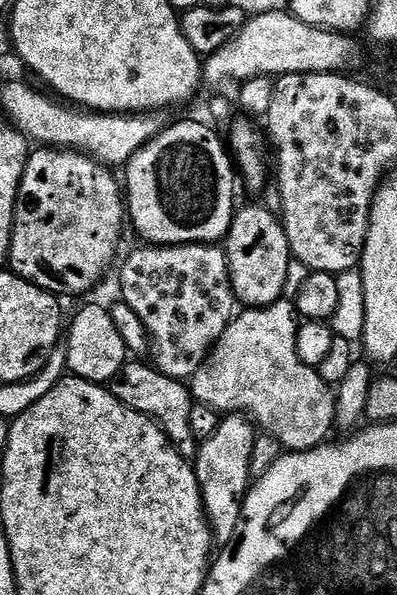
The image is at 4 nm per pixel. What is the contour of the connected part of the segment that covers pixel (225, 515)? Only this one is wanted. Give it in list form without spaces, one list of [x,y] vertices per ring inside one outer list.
[[[229,414],[216,426],[215,432],[201,442],[197,457],[194,457],[196,478],[203,495],[205,513],[212,527],[213,540],[220,547],[229,546],[239,532],[243,520],[243,498],[252,482],[252,460],[257,444],[267,450],[265,462],[271,463],[280,457],[282,446],[279,441],[268,439],[258,443],[257,430],[253,422],[243,414]]]

